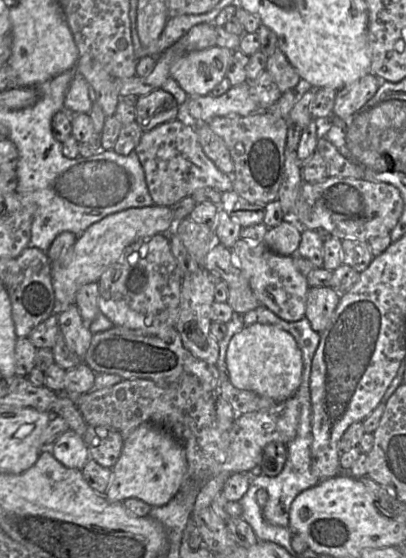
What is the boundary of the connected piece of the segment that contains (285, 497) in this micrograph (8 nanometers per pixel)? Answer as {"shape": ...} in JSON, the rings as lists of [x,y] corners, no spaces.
{"shape":[[[302,379],[301,384],[296,392],[300,403],[300,419],[298,430],[295,438],[287,446],[288,457],[282,472],[276,477],[269,477],[265,474],[251,476],[251,481],[247,492],[238,501],[241,506],[247,505],[247,508],[254,508],[256,492],[259,489],[265,489],[268,492],[268,501],[262,508],[263,517],[271,524],[283,527],[289,526],[289,511],[294,499],[304,490],[317,485],[320,480],[312,474],[311,470],[311,443],[312,443],[312,426],[311,426],[311,399],[310,399],[310,381]]]}

